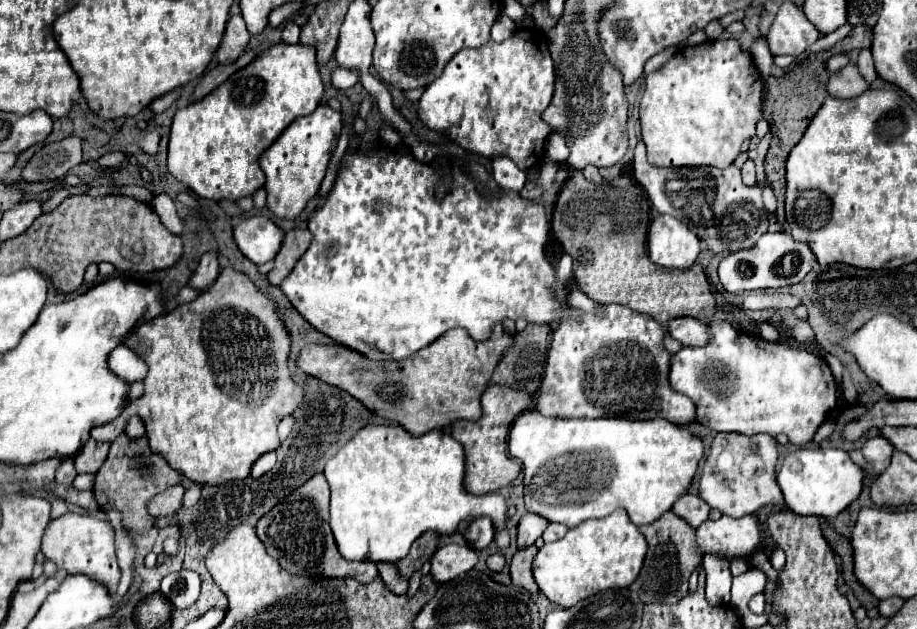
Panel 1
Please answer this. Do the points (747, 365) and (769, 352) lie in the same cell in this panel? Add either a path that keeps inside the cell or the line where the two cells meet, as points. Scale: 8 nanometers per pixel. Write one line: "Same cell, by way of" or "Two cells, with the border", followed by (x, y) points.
Same cell, by way of (759, 364)

